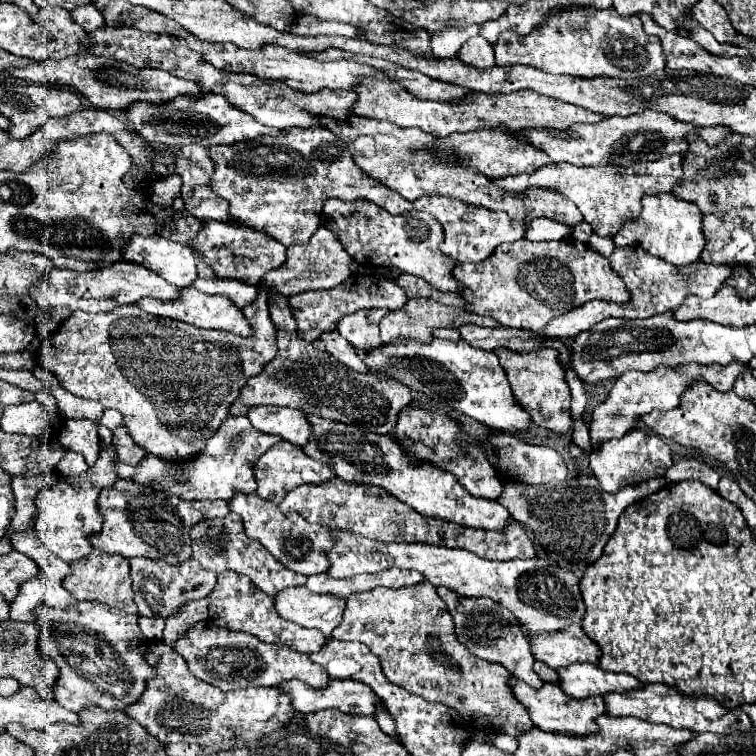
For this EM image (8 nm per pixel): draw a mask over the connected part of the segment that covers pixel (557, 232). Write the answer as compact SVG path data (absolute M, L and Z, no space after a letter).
M539 218L539 220L533 220L527 226L525 238L531 240L531 242L537 242L537 240L561 240L561 238L569 238L569 232L571 232L571 228L567 224L559 224L559 222L547 220L547 218Z

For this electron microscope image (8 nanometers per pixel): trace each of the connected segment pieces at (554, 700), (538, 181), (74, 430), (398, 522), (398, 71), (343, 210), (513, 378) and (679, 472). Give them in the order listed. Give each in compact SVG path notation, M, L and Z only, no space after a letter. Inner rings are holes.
M513 678L513 694L517 694L517 700L529 710L533 724L545 732L561 732L561 734L569 734L569 736L595 734L599 730L599 726L595 724L595 718L607 712L603 696L575 700L575 698L569 698L559 686L553 686L553 684L543 684L539 690L535 690L529 684Z
M671 154L653 162L637 162L629 168L617 168L617 166L573 166L567 162L561 164L549 164L533 174L517 174L517 176L505 176L497 180L497 186L505 186L505 190L527 190L529 186L545 186L551 190L561 190L569 200L577 204L581 210L585 222L593 226L593 230L599 236L613 236L625 218L635 218L637 212L641 210L641 198L645 194L661 194L661 192L671 192L677 186L683 184L683 154Z
M65 420L65 428L61 430L59 442L73 452L79 452L89 466L99 456L100 436L97 432L97 422L93 420Z
M333 478L325 484L305 484L297 490L291 490L283 504L283 512L299 512L307 522L325 524L329 528L347 530L353 534L361 534L371 540L381 542L421 542L421 544L437 544L447 548L461 548L469 550L485 560L513 560L513 558L535 558L533 542L525 534L523 526L519 522L509 520L507 532L493 532L493 530L481 530L481 528L465 528L465 526L453 526L451 522L439 520L439 518L425 518L417 514L413 508L405 506L391 494L385 494L385 490L377 490L375 486L357 486L343 482L341 478ZM313 498L319 498L319 504L315 508Z
M327 50L325 54L313 54L313 58L325 58L325 60L337 60L337 58L351 58L357 62L367 62L377 66L377 70L385 70L387 74L393 74L393 78L397 78L399 84L403 84L411 94L415 94L417 98L431 98L431 100L457 100L463 98L465 94L469 94L471 90L461 90L459 86L449 86L449 82L437 82L433 78L425 78L419 72L411 72L411 70L403 70L403 66L397 66L393 62L387 60L379 60L379 58L365 58L365 56L355 56L355 54L347 54L343 50Z
M337 198L325 200L323 224L339 238L343 248L359 262L375 268L395 268L429 282L435 290L463 294L463 284L451 274L457 262L439 250L443 232L429 214L393 216L373 202L341 202Z
M509 348L495 350L501 366L507 370L511 390L521 406L529 412L531 420L555 434L567 434L571 430L571 390L565 382L565 368L561 366L559 352L551 348L531 350L531 352L513 352Z
M679 460L675 462L667 474L665 474L665 480L667 484L673 484L673 482L681 482L681 480L701 480L705 482L707 486L713 486L713 490L717 490L717 482L719 482L719 474L709 468L705 462L699 462L699 460Z

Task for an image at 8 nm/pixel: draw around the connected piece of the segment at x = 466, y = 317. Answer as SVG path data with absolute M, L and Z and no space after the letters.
M413 298L407 300L407 306L401 308L399 312L389 312L383 320L381 320L381 338L383 342L393 342L393 340L415 340L415 342L423 342L429 344L433 340L433 328L461 328L465 324L477 324L477 326L497 326L497 322L493 322L493 318L483 318L471 312L465 312L461 308L449 308L443 306L439 302L433 300L421 300L421 298Z

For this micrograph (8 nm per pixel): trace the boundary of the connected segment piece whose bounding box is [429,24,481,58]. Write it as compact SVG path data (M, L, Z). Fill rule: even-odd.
M445 26L439 32L433 32L429 36L431 50L439 58L447 58L449 54L457 54L459 48L473 36L481 32L481 26L465 26L465 28L455 28L455 26Z

